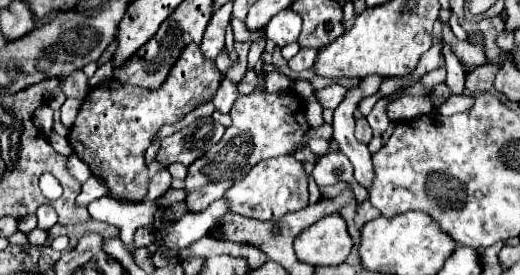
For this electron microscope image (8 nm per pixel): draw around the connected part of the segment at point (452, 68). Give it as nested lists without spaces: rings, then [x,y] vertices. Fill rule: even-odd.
[[[442,39],[442,52],[446,62],[445,83],[454,95],[460,95],[465,88],[464,83],[466,72],[456,55],[452,52],[450,45],[447,44],[444,39]]]

